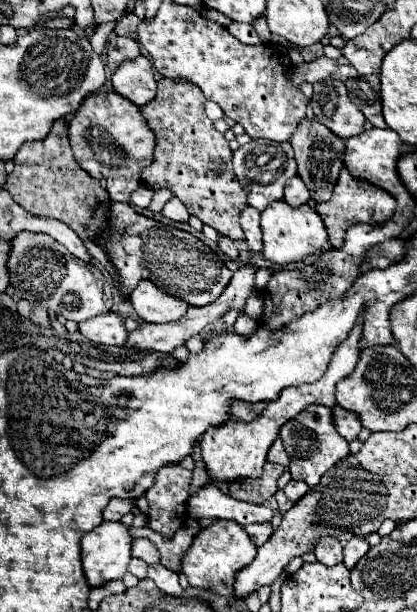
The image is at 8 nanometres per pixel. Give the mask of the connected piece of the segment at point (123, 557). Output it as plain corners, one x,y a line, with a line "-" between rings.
101,522
101,526
85,534
81,558
89,586
123,578
131,560
131,546
131,532
121,522

